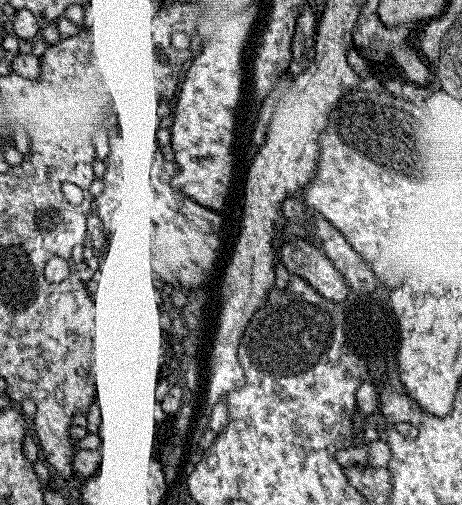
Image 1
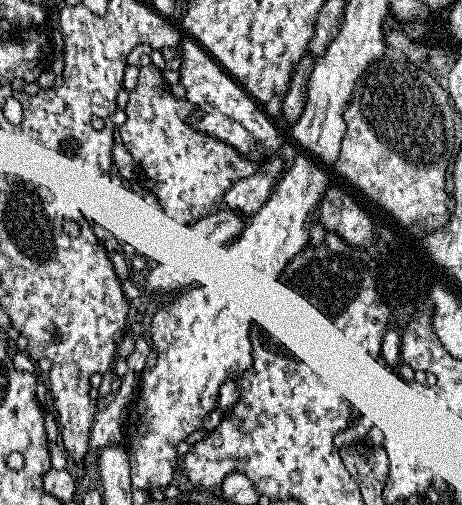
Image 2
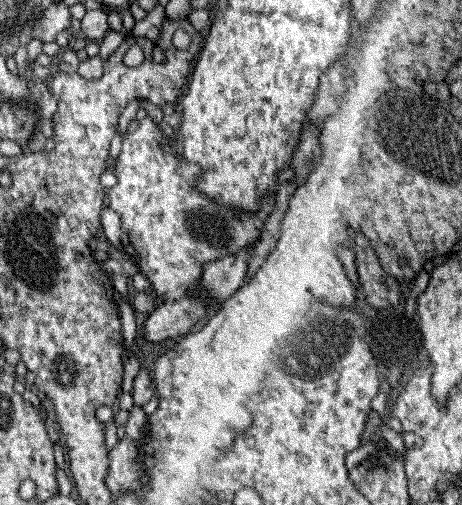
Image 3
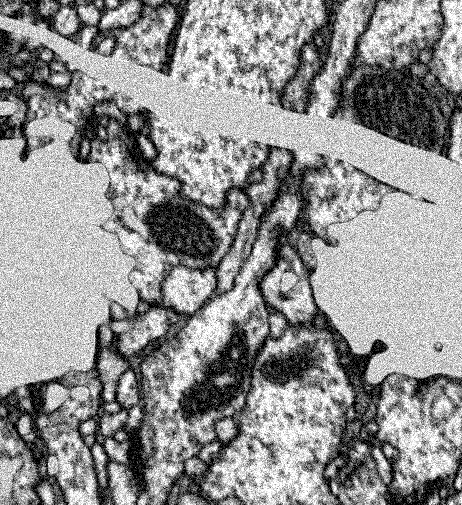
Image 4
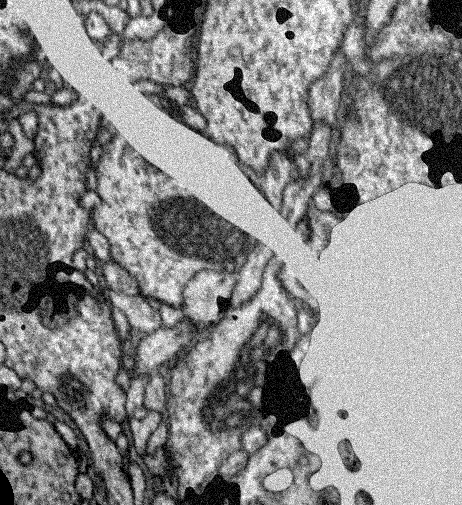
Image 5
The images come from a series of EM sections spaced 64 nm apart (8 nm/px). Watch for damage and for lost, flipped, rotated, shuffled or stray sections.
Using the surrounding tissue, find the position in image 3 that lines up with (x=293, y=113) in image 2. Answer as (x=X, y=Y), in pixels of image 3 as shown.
(x=302, y=162)

